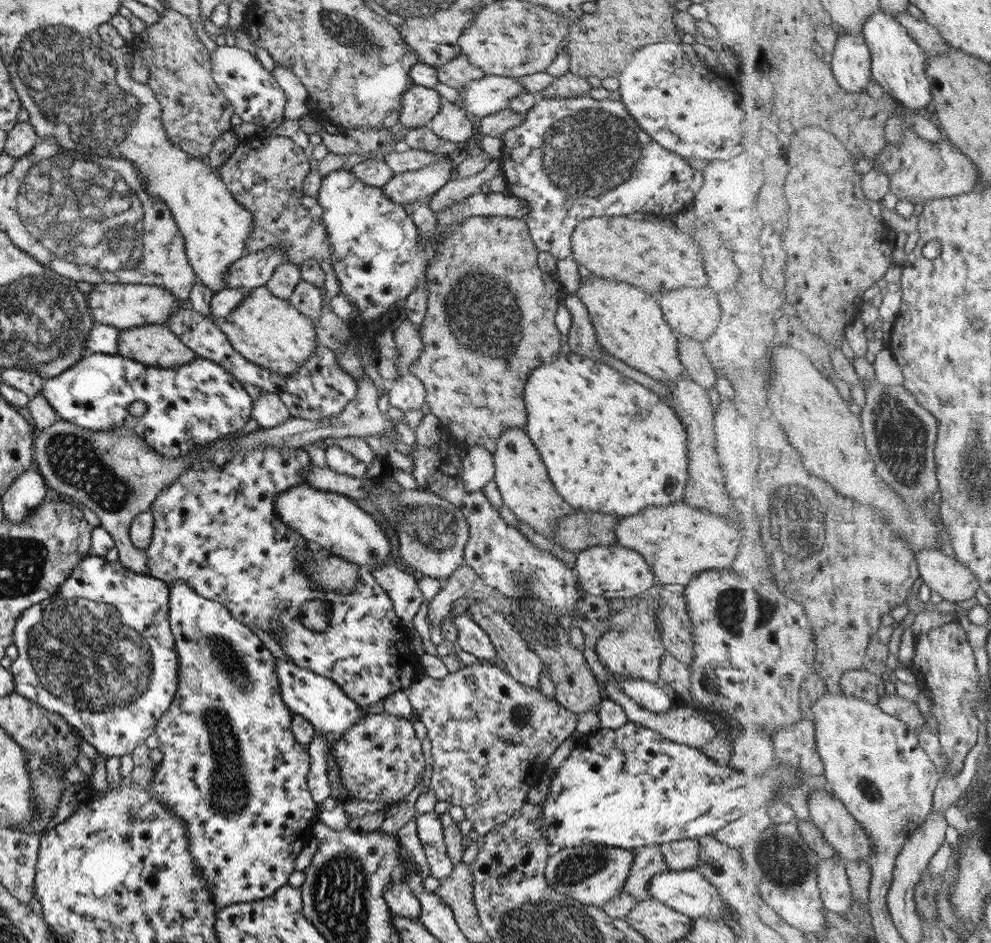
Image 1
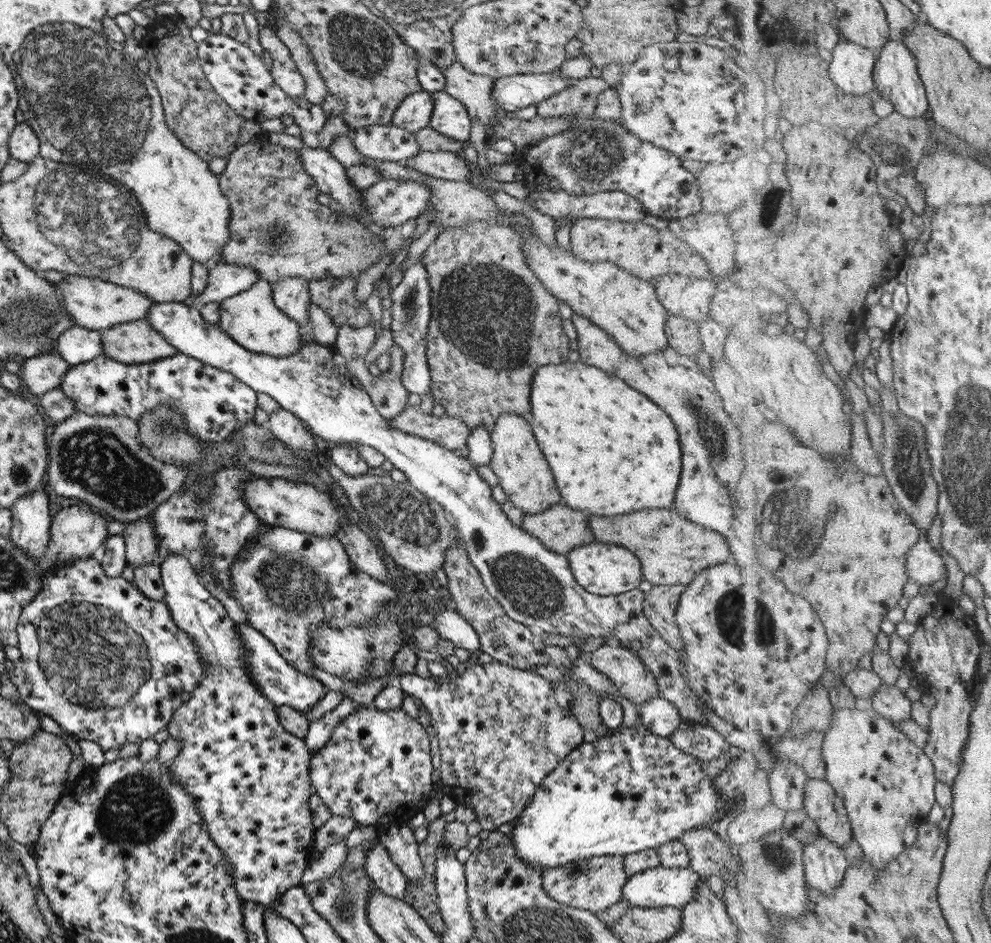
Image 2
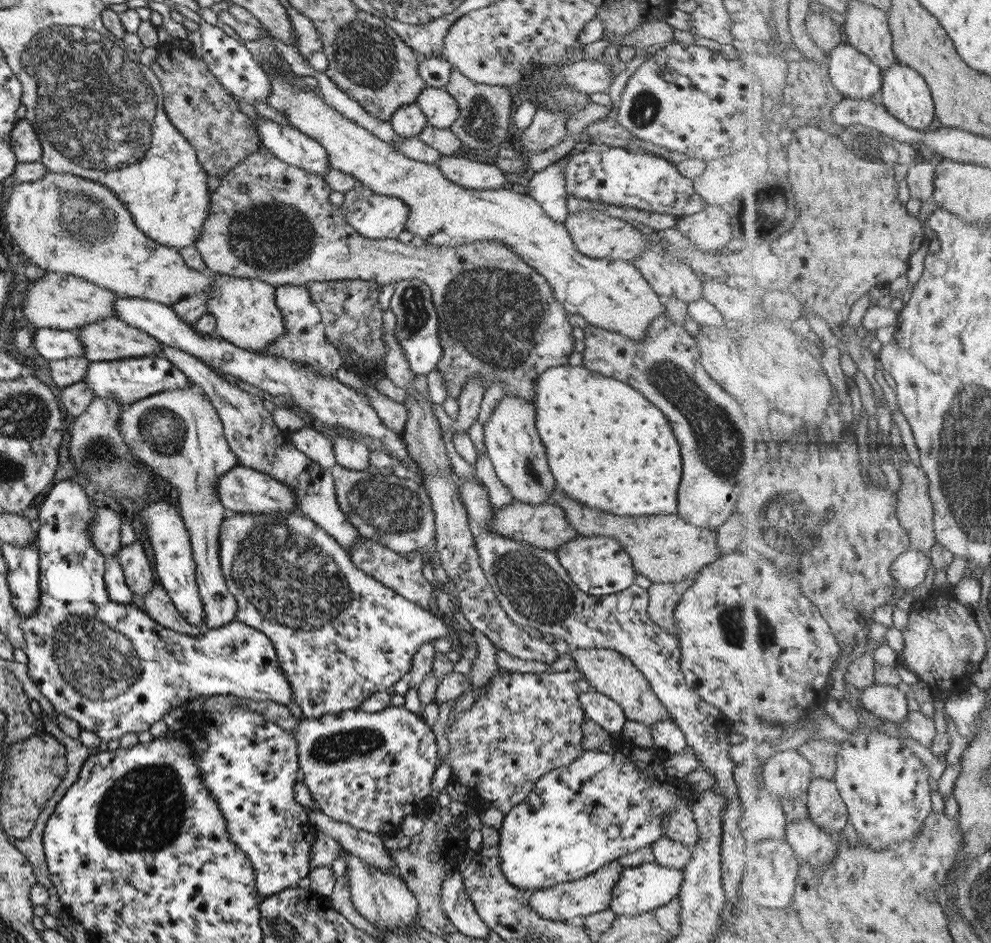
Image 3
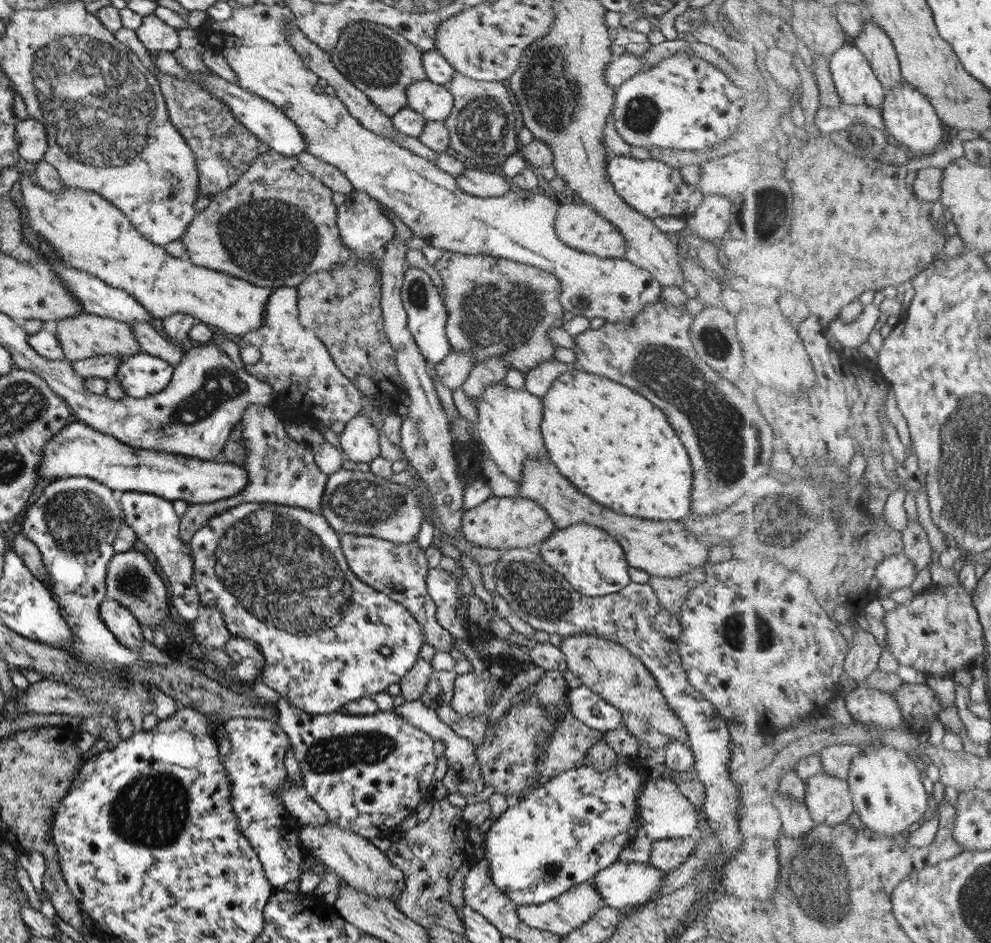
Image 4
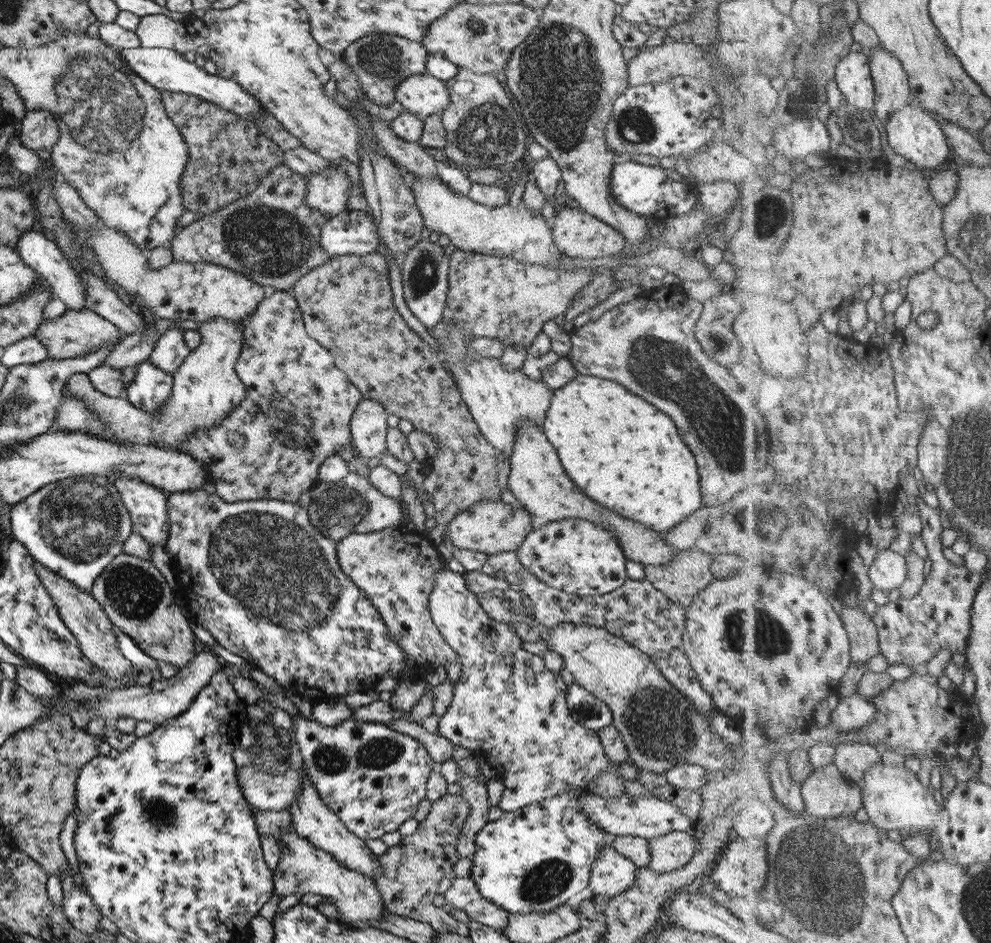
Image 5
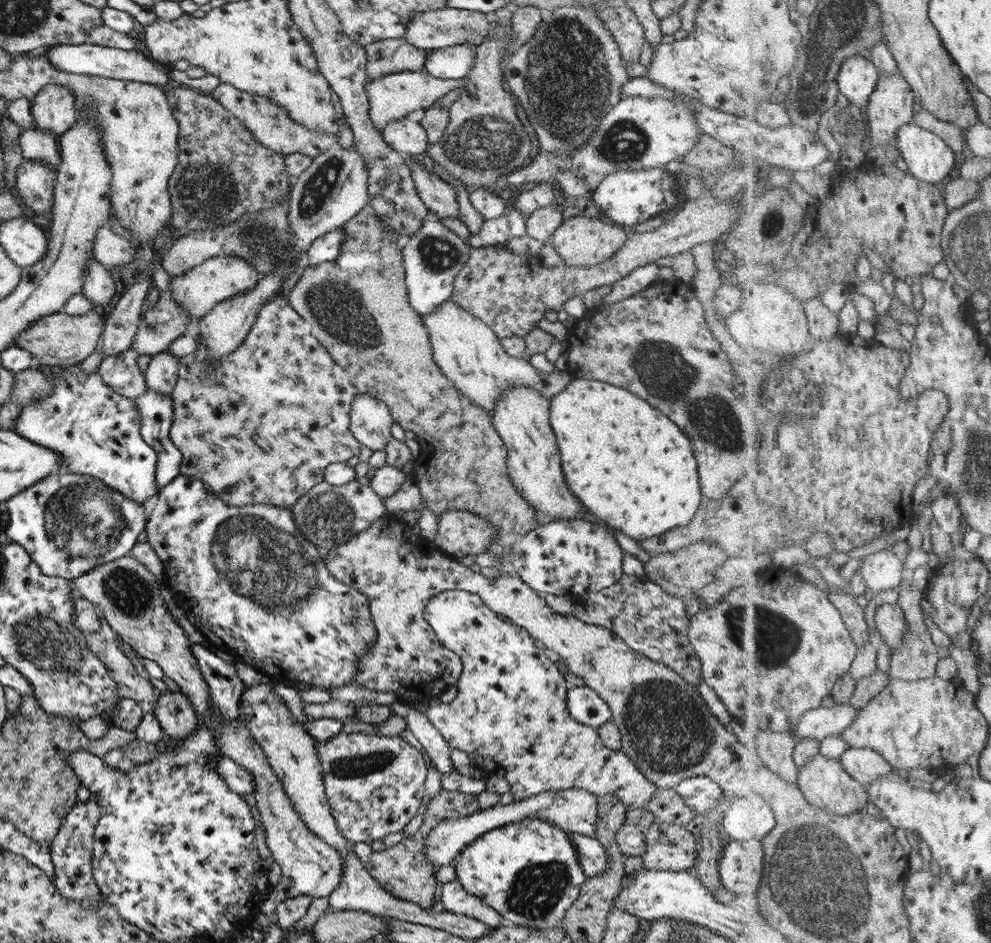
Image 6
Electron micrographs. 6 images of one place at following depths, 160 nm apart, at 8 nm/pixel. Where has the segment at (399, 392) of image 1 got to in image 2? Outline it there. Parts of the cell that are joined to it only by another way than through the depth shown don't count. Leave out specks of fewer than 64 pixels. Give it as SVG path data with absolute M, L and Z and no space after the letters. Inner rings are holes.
M422 255L417 259L418 261L411 263L405 269L399 284L389 295L391 300L390 329L392 344L396 344L404 351L400 383L408 393L422 396L430 390L425 332L427 332L427 324L431 316L431 306L429 305L430 286L427 284L427 273L422 265Z

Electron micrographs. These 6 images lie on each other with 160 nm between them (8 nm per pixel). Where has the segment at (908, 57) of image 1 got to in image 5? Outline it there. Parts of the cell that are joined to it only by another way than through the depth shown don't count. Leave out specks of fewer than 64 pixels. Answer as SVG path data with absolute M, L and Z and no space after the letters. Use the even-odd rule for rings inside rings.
M916 101L901 109L899 113L889 117L885 124L887 139L890 147L897 155L905 158L916 166L916 168L926 170L941 166L949 158L949 144L945 131L941 129L941 120L935 114L925 110Z

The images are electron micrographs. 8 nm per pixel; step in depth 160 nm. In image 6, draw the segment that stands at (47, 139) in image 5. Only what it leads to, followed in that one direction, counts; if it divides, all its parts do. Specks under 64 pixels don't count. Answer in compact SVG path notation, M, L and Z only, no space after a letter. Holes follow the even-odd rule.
M43 86L30 100L30 114L33 127L60 135L76 120L71 90L65 86Z

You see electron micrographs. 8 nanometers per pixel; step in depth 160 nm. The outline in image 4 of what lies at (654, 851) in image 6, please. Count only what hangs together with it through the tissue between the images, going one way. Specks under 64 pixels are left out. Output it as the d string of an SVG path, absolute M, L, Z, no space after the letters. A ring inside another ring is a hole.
M695 838L652 840L648 864L663 872L677 868L687 860L695 848Z

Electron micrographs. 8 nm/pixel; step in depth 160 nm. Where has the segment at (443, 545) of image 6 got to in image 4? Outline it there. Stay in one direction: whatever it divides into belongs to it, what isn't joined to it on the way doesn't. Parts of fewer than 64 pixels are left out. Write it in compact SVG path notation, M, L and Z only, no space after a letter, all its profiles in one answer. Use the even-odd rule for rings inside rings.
M519 496L490 497L460 516L460 534L481 548L532 548L555 530L546 512L536 503Z

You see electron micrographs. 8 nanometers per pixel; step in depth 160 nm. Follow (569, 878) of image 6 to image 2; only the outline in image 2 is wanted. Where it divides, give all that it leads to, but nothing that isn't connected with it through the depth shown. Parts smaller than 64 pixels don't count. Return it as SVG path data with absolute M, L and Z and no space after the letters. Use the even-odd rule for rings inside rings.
M639 723L637 727L619 727L612 729L612 733L607 737L599 737L593 742L583 742L577 748L573 749L567 756L558 762L558 765L549 773L545 775L545 778L541 781L541 784L537 786L535 792L529 802L523 807L523 810L514 818L514 825L510 831L510 840L513 844L513 850L520 860L526 862L526 864L532 864L532 866L538 866L541 868L555 868L568 862L577 862L584 858L601 857L601 856L625 856L631 855L640 851L648 849L656 849L667 841L675 841L678 836L686 830L695 827L715 828L717 822L721 818L725 818L727 823L730 824L735 818L739 818L745 811L745 798L736 798L732 802L726 802L718 796L722 790L715 790L712 785L712 779L707 776L700 767L699 760L681 752L678 748L675 748L669 738L663 738L662 736L655 736L651 734L643 725Z

